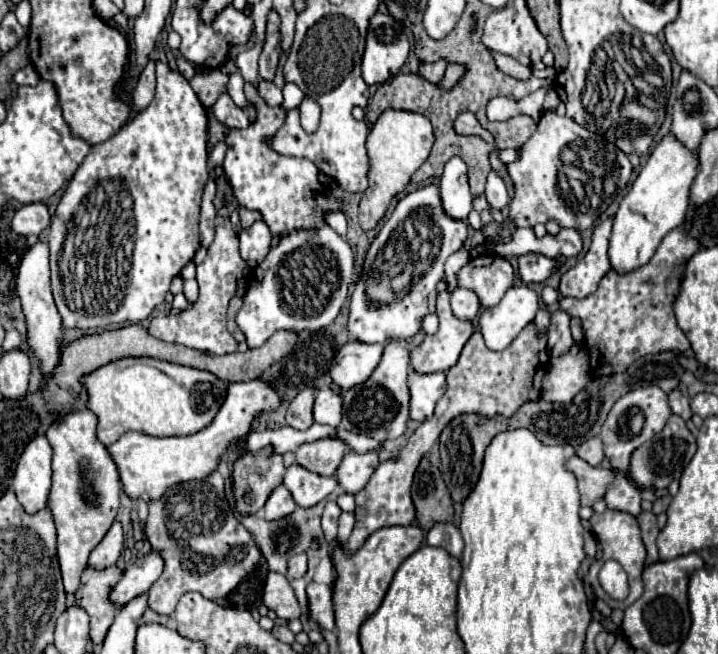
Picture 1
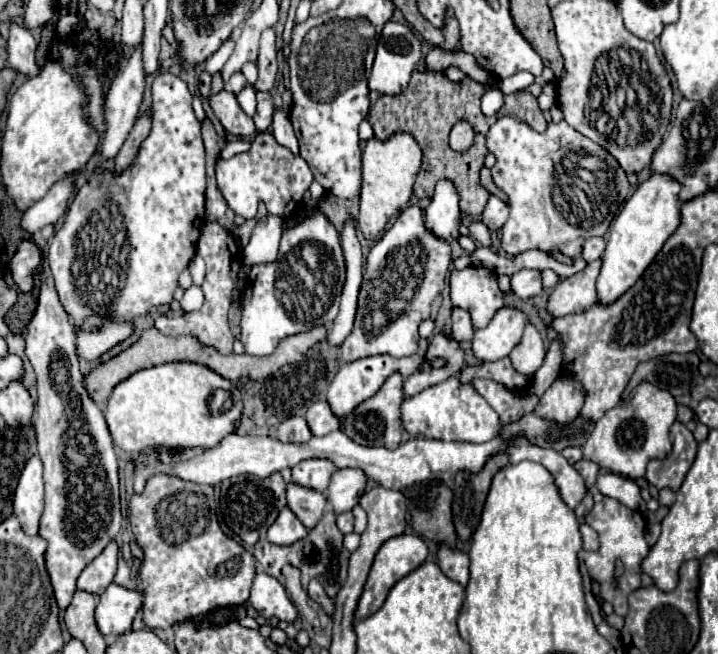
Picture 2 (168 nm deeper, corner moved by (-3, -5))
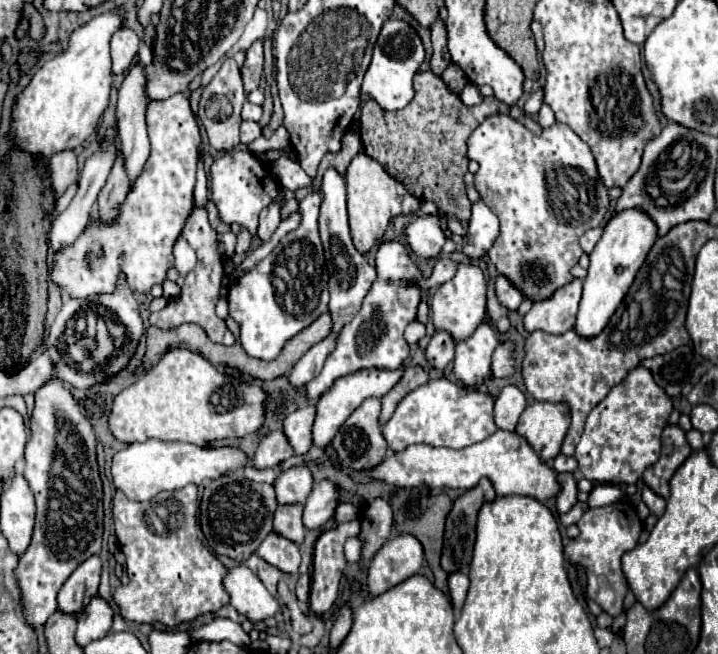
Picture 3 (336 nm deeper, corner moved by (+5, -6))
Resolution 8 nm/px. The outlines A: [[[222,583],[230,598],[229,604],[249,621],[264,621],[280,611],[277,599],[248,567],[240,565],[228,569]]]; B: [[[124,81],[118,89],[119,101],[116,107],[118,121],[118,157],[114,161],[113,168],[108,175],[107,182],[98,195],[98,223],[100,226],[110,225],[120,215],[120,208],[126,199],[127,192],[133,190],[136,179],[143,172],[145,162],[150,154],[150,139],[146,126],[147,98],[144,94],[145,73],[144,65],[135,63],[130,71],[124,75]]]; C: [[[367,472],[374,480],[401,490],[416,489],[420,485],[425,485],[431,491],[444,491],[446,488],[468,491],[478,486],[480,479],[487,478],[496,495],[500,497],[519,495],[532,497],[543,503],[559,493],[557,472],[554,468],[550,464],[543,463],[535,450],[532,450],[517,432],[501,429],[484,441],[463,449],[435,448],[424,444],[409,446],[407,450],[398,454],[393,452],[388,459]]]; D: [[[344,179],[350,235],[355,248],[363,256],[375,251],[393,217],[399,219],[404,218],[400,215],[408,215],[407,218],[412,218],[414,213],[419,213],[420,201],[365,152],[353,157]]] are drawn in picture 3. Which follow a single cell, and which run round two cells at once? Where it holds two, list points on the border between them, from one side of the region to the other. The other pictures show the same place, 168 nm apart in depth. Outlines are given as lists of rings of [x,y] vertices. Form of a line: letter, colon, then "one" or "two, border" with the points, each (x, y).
A: one
B: two, border (119, 153), (122, 157), (130, 189)
C: one
D: one

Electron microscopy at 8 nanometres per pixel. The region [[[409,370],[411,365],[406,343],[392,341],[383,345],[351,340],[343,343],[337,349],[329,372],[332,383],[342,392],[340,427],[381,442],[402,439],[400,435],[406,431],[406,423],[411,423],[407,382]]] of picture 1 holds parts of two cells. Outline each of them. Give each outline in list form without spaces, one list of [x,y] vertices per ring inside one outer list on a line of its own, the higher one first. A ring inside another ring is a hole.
[[[351,340],[343,343],[337,349],[329,372],[332,383],[339,387],[342,393],[362,385],[380,363],[383,349],[384,345],[379,343],[368,344]]]
[[[392,341],[384,345],[380,363],[372,376],[362,385],[342,393],[343,408],[340,427],[344,430],[372,437],[378,441],[400,440],[409,420],[410,393],[408,375],[411,370],[409,347],[406,343]]]

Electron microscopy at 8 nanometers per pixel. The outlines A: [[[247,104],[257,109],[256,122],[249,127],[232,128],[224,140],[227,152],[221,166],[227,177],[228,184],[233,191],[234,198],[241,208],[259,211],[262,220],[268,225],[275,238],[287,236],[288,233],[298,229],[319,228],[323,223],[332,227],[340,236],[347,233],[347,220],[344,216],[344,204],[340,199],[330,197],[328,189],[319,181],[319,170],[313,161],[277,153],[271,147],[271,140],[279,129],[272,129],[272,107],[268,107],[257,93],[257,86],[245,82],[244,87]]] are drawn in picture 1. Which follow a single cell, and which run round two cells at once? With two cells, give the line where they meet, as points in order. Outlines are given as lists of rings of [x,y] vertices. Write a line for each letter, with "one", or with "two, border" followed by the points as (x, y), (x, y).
A: two, border (343, 210), (325, 210), (321, 214), (324, 222)

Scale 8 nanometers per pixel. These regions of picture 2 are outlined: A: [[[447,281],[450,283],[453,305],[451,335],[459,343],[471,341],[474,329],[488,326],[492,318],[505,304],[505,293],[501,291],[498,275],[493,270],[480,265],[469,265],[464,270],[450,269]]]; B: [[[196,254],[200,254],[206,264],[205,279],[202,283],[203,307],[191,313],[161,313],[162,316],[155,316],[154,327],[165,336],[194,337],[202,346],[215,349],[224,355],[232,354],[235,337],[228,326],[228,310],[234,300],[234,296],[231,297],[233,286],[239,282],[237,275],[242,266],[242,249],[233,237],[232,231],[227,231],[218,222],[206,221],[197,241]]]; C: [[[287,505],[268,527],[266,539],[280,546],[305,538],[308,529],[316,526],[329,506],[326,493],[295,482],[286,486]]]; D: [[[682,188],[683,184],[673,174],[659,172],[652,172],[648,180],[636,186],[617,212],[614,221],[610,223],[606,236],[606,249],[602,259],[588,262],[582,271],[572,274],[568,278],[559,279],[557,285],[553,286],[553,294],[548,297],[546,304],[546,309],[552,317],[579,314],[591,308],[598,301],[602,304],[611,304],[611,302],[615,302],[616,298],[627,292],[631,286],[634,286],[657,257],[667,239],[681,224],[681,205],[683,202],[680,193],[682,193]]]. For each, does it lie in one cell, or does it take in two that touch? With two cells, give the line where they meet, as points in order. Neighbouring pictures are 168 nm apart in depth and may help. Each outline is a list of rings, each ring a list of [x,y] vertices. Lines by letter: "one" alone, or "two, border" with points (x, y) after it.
A: two, border (453, 307), (457, 305), (464, 307), (470, 314), (471, 323), (474, 328)
B: one
C: two, border (288, 504), (290, 510), (308, 528)
D: two, border (602, 259), (595, 283), (597, 301)

